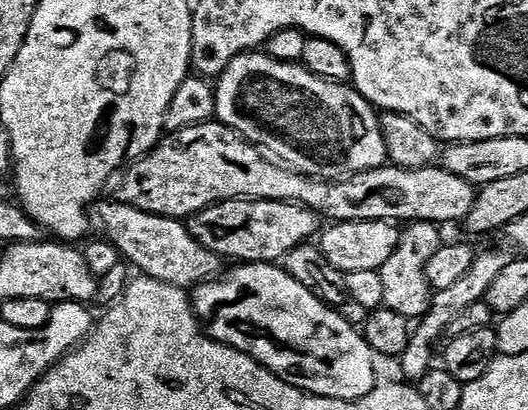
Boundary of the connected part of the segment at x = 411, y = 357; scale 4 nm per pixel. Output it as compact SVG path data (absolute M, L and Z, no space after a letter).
M490 250L487 254L479 253L475 257L472 268L468 268L466 275L457 284L451 284L431 297L430 311L413 327L408 348L404 348L402 353L400 365L402 365L403 376L401 375L401 377L403 379L417 380L432 369L433 362L430 361L433 358L435 361L434 345L437 344L438 337L449 331L452 320L456 320L456 316L460 316L460 312L464 312L464 308L468 308L468 304L476 304L485 299L488 288L492 288L492 280L496 280L496 276L500 276L501 270L511 261L511 255L506 255L502 250Z

